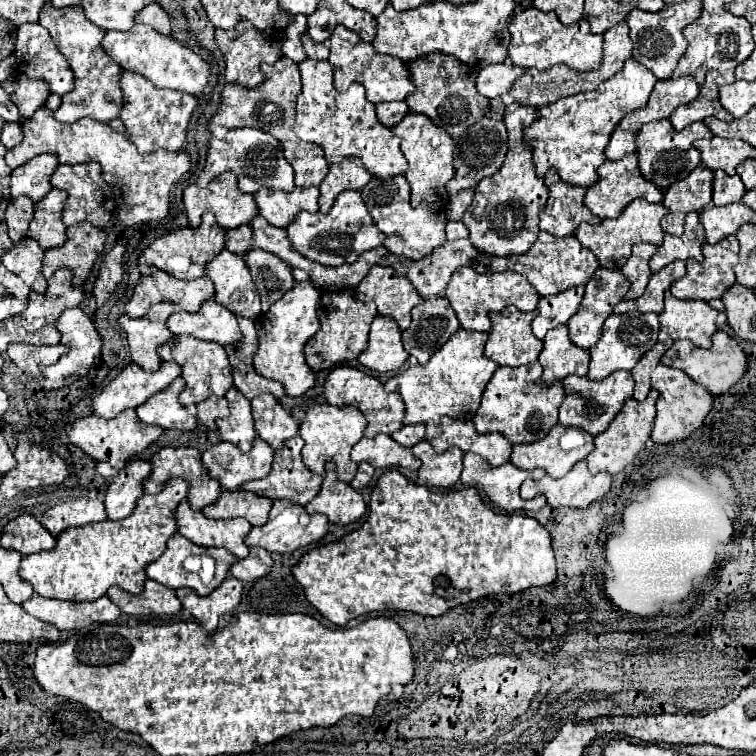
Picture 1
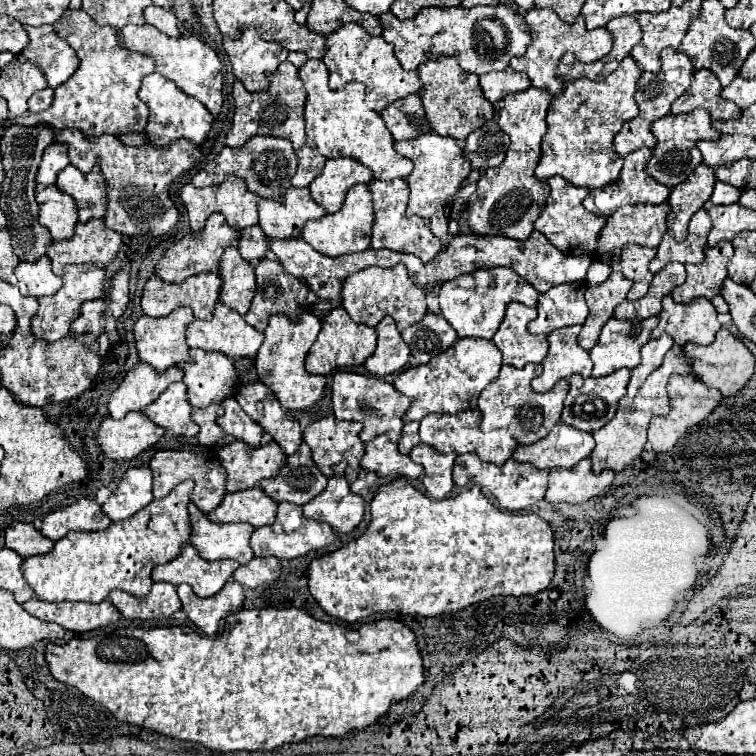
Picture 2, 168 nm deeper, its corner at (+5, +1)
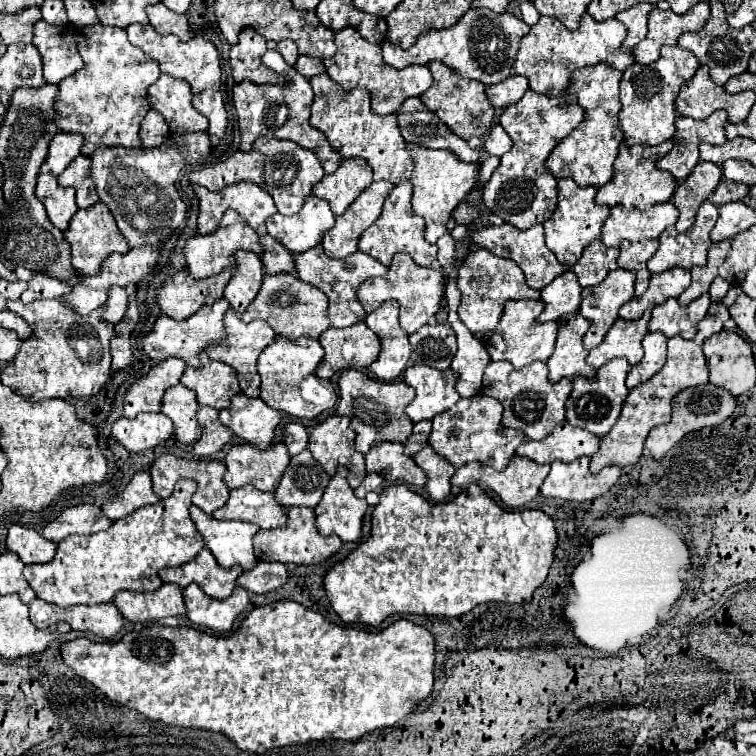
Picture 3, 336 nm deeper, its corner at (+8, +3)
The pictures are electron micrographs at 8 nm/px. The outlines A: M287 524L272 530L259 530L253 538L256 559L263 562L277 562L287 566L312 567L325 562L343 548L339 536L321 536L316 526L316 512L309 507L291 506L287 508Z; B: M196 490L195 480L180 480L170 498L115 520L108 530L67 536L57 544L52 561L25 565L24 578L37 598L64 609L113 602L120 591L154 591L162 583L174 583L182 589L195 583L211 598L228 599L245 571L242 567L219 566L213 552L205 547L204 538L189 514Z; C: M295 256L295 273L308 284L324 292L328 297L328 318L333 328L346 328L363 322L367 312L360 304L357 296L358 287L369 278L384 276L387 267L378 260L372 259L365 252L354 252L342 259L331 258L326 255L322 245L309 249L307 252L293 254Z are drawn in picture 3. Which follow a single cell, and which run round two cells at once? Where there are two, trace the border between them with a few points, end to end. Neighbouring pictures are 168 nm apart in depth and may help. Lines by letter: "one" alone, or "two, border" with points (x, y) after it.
A: one
B: two, border (205, 547), (185, 563), (164, 567), (158, 573), (162, 582)
C: one

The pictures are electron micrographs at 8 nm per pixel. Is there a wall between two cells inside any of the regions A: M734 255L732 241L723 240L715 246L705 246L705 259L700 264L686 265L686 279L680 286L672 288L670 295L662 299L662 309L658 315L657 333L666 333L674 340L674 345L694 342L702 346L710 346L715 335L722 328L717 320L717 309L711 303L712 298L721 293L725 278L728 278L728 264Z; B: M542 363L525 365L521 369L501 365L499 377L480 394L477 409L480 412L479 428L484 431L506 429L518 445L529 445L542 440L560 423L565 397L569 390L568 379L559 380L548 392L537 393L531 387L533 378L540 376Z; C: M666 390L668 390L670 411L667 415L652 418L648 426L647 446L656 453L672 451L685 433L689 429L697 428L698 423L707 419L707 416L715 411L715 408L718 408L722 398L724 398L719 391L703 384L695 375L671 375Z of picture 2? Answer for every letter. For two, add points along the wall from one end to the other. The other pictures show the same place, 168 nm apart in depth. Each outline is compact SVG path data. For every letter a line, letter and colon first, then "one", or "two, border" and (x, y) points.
A: two, border (670, 294), (678, 302), (686, 302), (701, 295), (710, 301)
B: one
C: one

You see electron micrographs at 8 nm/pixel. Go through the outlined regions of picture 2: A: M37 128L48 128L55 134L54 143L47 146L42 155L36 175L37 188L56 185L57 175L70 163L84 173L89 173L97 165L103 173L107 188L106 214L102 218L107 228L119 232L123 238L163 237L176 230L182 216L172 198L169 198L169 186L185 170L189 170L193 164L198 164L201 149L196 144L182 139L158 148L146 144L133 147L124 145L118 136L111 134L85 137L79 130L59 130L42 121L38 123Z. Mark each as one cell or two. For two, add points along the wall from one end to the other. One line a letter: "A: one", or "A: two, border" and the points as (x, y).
A: two, border (54, 142), (57, 141), (67, 146), (69, 163)

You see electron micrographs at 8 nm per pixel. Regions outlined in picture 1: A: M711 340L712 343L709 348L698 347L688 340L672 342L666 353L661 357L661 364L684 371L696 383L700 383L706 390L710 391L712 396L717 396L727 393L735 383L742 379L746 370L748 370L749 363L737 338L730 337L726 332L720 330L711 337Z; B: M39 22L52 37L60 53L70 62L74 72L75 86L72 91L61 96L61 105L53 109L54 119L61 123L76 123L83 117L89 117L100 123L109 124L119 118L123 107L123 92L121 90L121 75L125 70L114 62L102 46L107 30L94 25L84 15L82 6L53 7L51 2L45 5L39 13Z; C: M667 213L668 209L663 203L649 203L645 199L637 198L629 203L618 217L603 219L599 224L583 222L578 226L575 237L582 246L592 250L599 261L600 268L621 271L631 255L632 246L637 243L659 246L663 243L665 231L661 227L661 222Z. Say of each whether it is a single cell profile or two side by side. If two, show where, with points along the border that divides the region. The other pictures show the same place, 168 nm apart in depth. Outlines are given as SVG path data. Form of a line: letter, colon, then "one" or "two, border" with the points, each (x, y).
A: one
B: one
C: one

